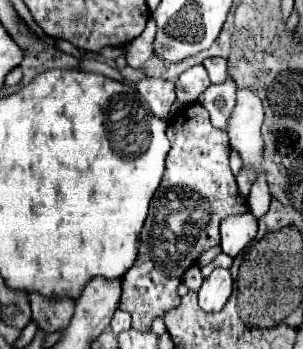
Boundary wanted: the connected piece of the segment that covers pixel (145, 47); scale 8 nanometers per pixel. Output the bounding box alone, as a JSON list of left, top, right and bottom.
[127,21,157,73]

